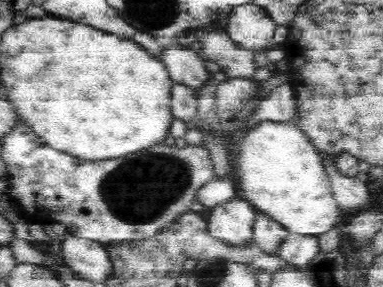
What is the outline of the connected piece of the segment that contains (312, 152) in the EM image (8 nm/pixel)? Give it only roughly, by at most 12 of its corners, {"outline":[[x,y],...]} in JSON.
{"outline":[[293,123],[241,138],[239,195],[289,233],[341,226],[322,155]]}

